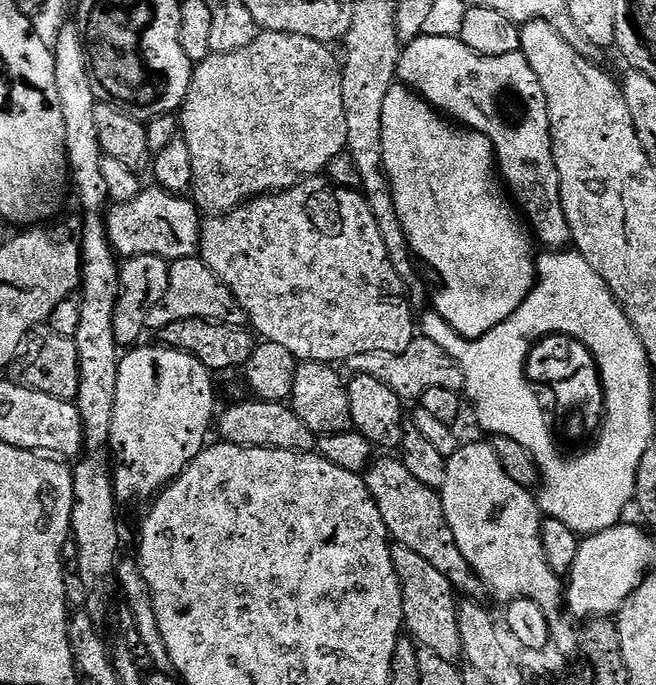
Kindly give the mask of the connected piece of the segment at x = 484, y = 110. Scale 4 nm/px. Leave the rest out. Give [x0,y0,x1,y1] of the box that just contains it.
[396,35,572,250]

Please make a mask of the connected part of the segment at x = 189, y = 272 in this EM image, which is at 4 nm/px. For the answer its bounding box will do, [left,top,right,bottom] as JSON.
[148,256,246,329]

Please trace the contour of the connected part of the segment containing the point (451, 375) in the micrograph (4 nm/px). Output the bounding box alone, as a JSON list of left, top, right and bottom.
[346,338,464,402]

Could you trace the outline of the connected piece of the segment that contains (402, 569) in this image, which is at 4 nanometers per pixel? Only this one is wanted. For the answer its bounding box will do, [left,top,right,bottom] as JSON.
[392,546,464,662]

